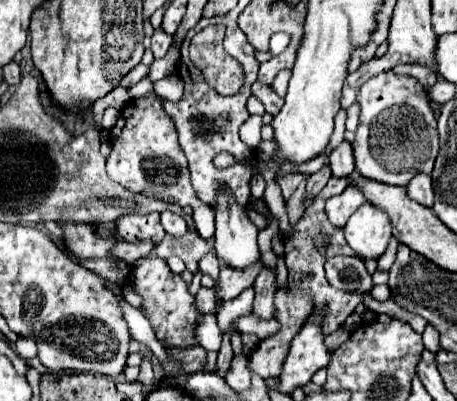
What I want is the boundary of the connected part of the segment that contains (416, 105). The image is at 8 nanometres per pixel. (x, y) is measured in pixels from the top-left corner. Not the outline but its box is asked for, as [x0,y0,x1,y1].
[352,72,438,186]

